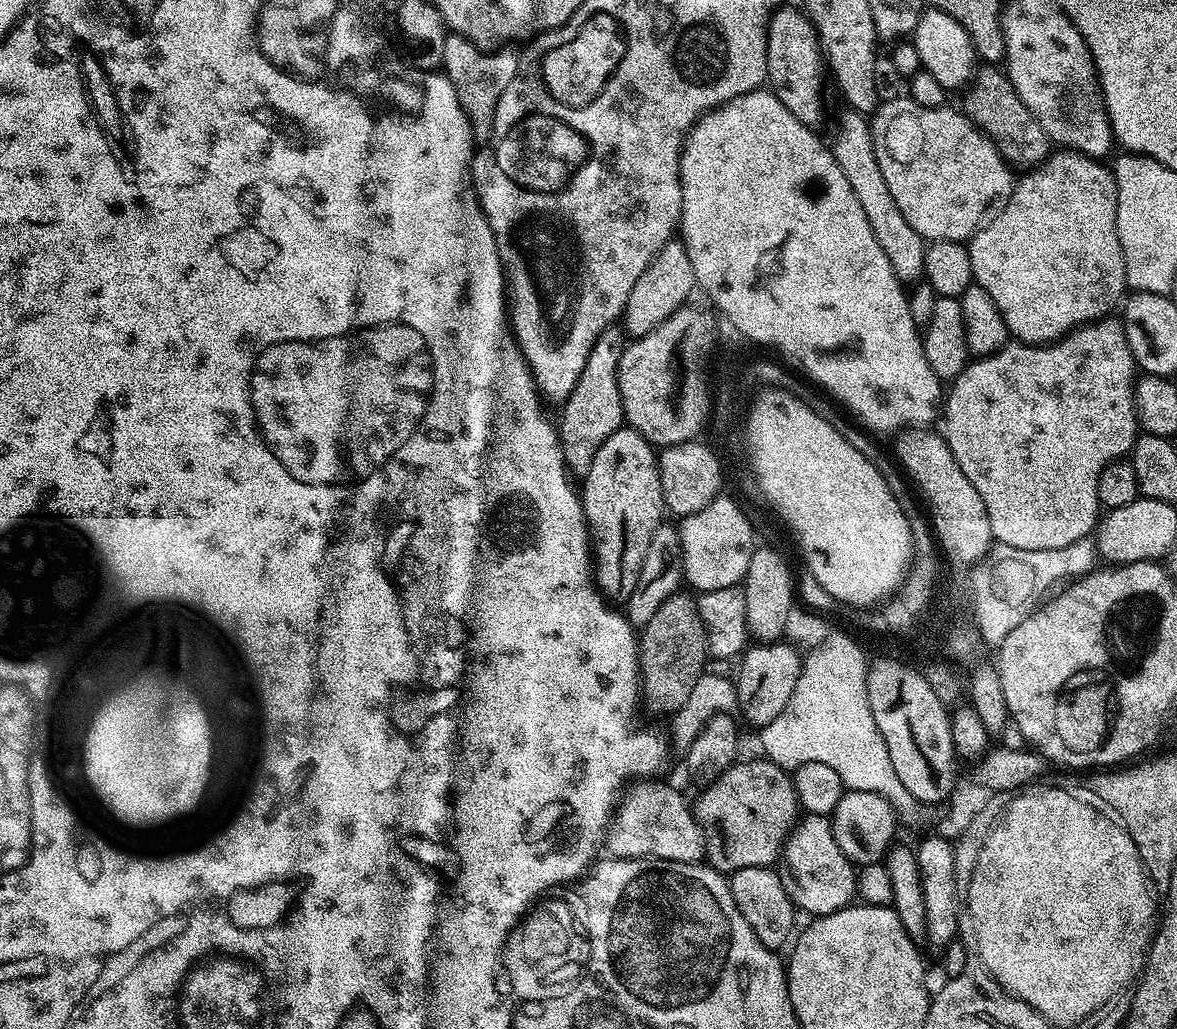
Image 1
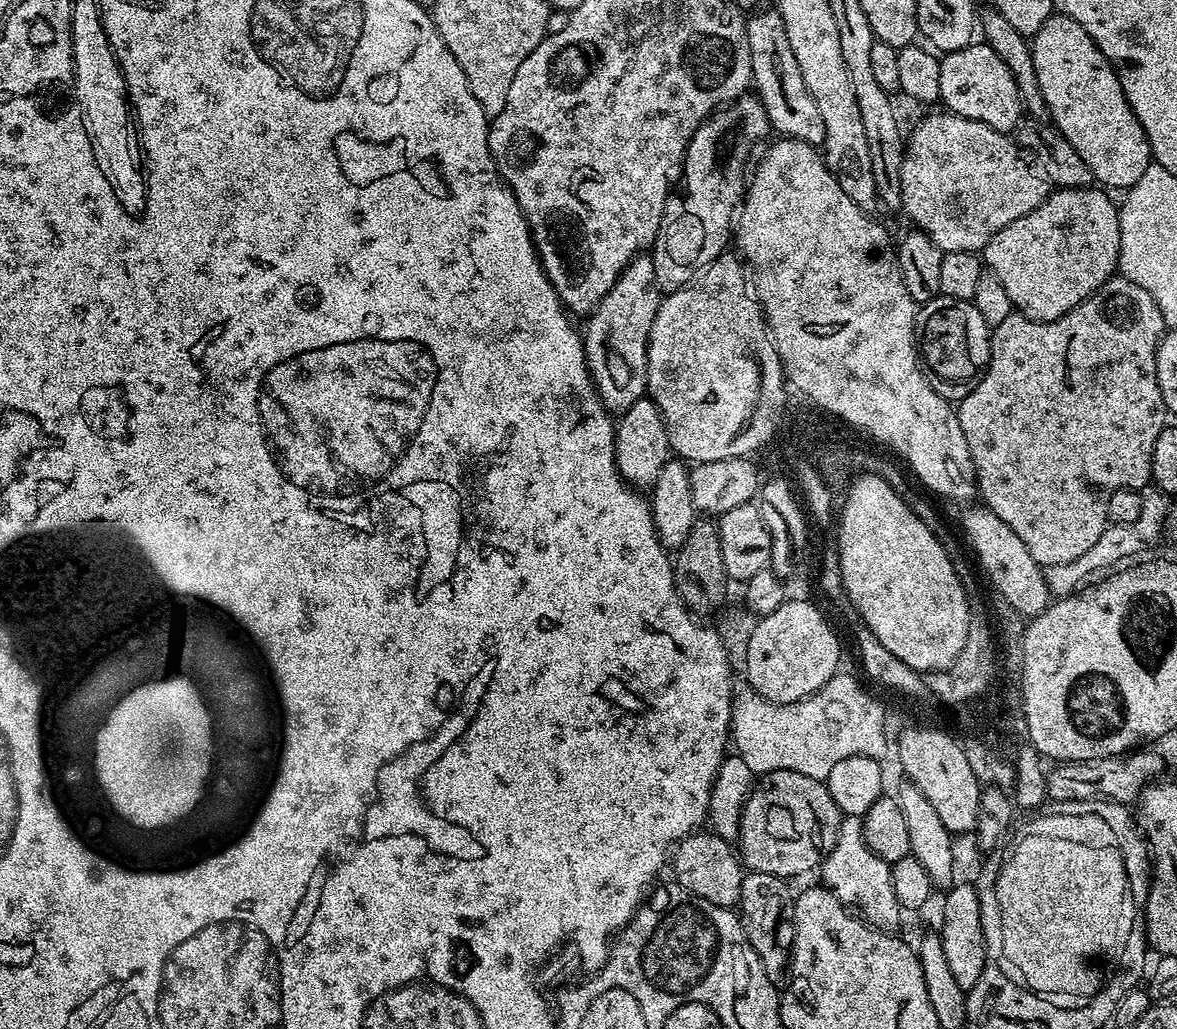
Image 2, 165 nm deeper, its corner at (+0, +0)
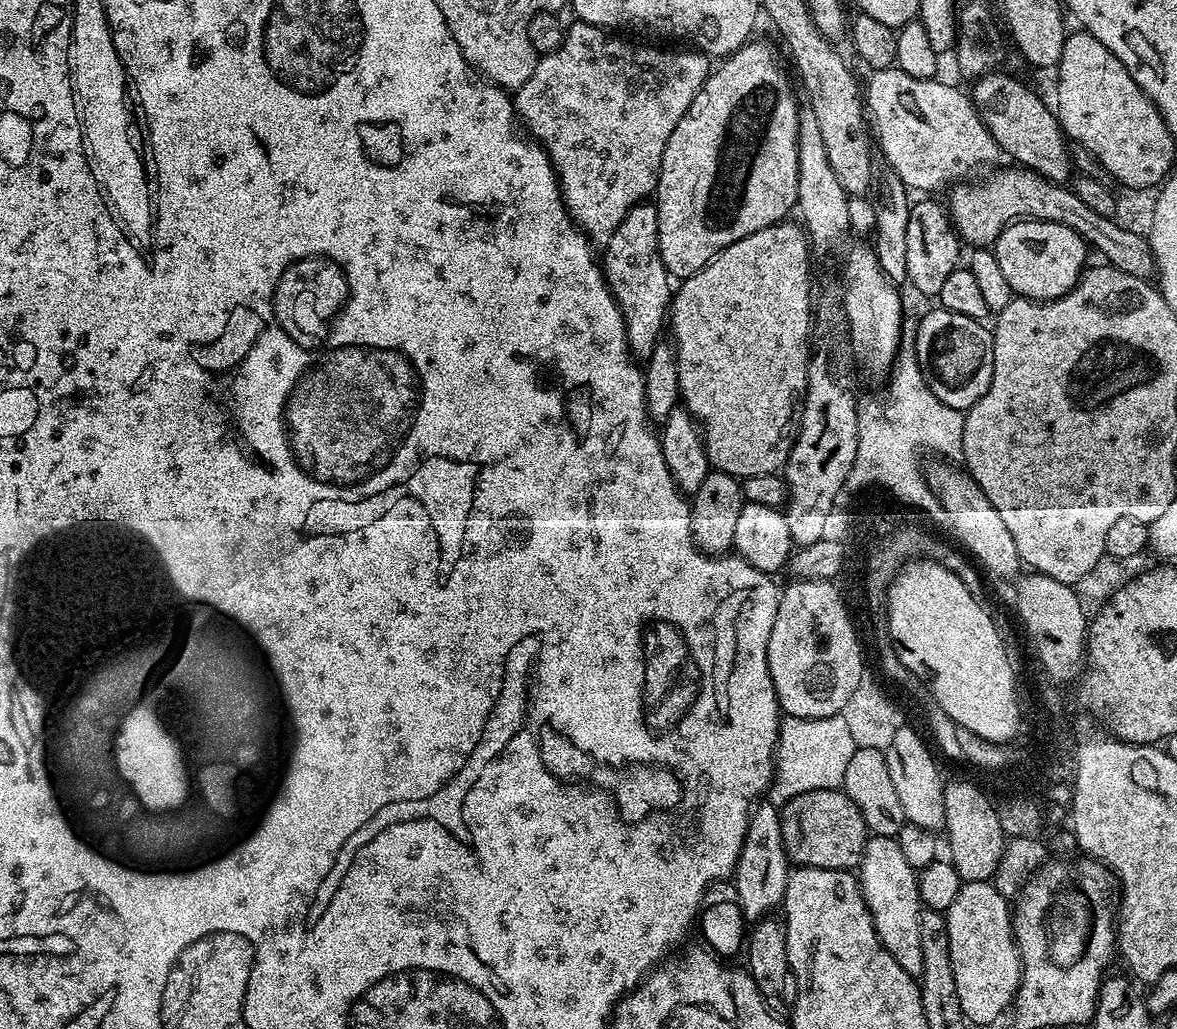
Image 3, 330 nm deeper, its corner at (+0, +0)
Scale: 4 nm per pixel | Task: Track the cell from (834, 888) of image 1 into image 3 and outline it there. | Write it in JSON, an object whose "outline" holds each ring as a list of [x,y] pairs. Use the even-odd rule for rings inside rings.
{"outline":[[[869,835],[858,865],[860,893],[864,896],[868,913],[876,923],[876,933],[882,946],[890,958],[894,958],[894,962],[898,962],[898,966],[902,966],[902,970],[914,978],[922,974],[922,941],[918,931],[922,905],[916,885],[917,875],[917,869],[906,862],[895,838]]]}

